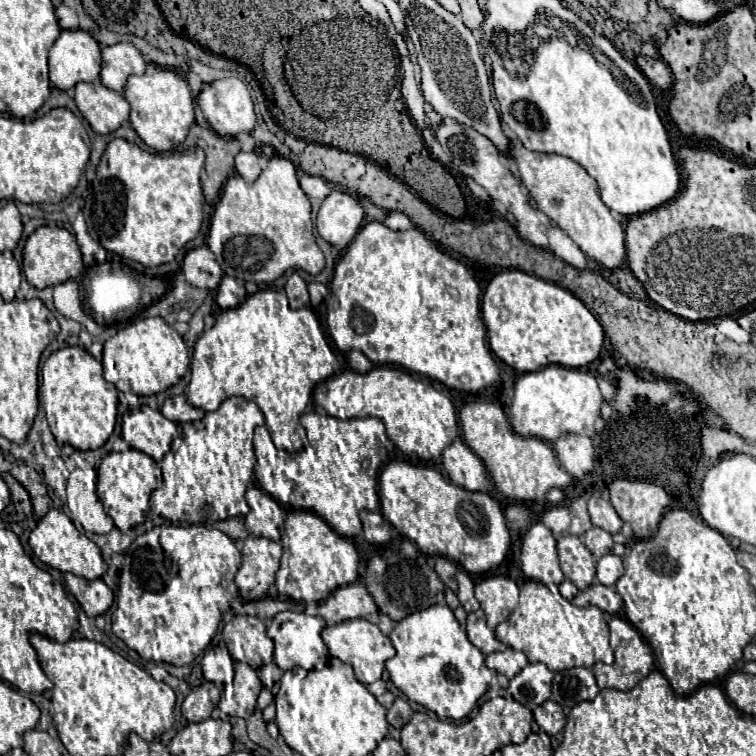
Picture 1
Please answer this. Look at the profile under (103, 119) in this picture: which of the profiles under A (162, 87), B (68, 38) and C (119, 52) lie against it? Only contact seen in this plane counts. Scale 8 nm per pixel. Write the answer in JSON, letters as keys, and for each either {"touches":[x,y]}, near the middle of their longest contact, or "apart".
{"A":{"touches":[129,105]},"B":{"touches":[85,82]},"C":{"touches":[110,88]}}

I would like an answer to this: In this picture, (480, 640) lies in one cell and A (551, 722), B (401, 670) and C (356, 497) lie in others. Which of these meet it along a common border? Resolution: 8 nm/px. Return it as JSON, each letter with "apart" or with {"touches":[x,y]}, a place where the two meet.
{"A":"apart","B":{"touches":[473,644]},"C":"apart"}

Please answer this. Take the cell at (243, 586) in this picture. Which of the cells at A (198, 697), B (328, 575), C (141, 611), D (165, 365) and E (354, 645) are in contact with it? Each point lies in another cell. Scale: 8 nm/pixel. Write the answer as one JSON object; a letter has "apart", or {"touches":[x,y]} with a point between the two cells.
{"A":"apart","B":{"touches":[279,564]},"C":{"touches":[237,571]},"D":"apart","E":"apart"}

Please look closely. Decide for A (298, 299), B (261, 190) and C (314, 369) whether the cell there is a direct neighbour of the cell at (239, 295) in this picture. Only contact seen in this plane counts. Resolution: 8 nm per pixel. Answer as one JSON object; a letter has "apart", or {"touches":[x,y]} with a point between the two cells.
{"A":"apart","B":{"touches":[234,278]},"C":{"touches":[237,305]}}

